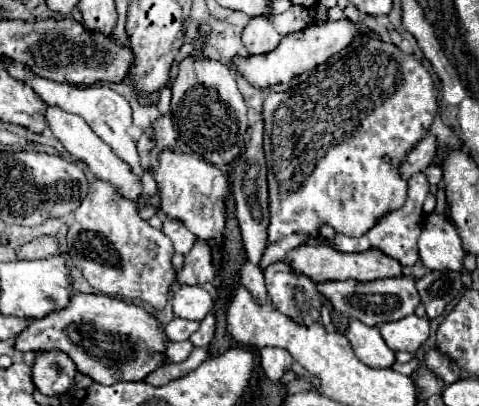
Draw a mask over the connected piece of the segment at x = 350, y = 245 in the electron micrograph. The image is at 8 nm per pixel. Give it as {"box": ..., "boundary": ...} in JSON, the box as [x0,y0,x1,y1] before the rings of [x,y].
{"box":[335,172,429,266],"boundary":[[[423,172],[415,174],[409,178],[409,196],[403,204],[403,208],[383,216],[367,234],[363,234],[361,238],[347,238],[343,234],[335,236],[335,248],[341,252],[365,252],[371,248],[379,248],[381,252],[385,252],[387,256],[395,258],[401,266],[413,266],[419,260],[419,250],[417,250],[417,240],[423,228],[423,202],[425,196],[429,194],[429,182],[425,178]]]}

